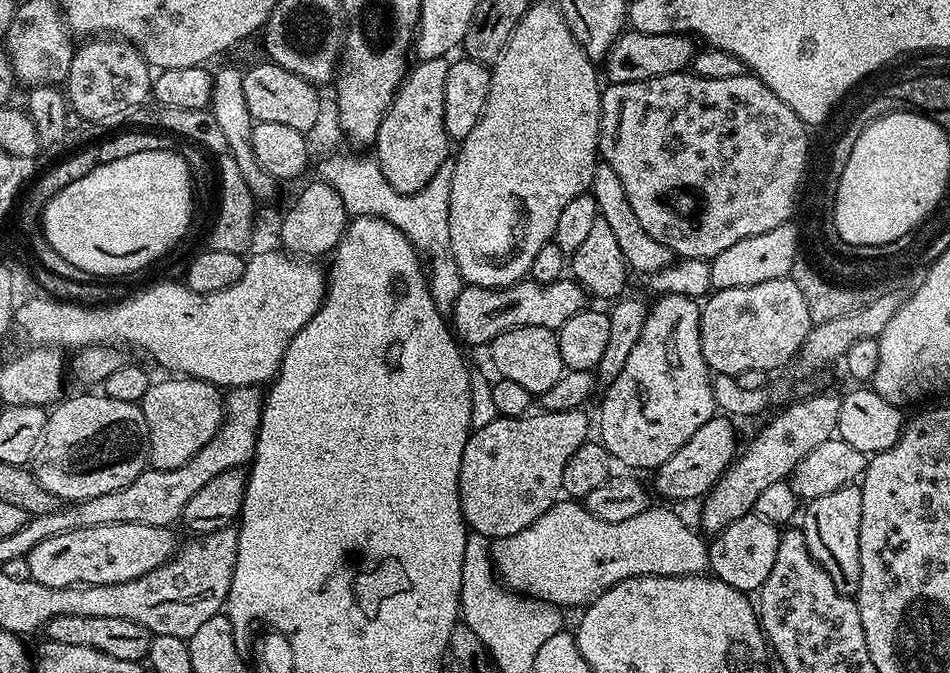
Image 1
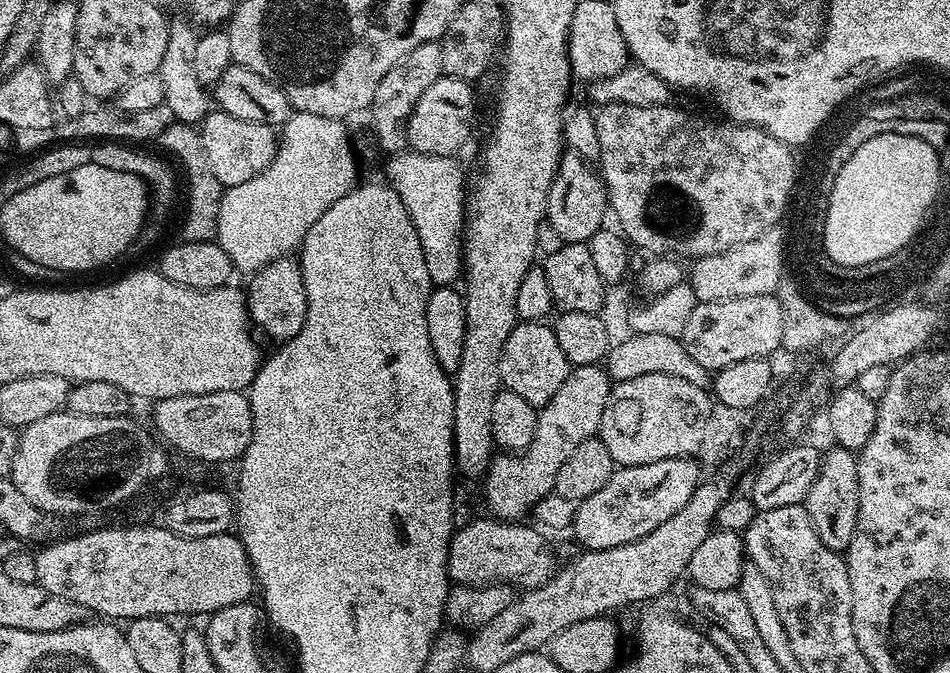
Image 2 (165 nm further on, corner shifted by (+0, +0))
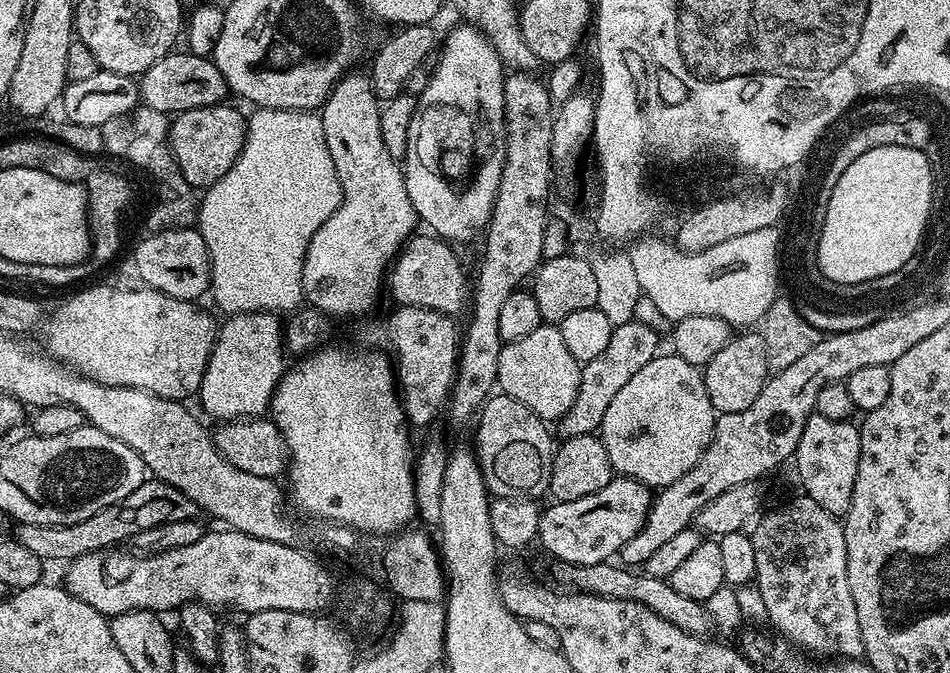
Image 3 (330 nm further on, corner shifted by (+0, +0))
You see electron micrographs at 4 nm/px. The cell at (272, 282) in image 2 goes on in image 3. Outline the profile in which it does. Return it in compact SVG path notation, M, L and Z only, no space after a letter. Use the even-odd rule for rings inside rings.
M237 312L219 325L216 341L206 362L206 374L198 393L198 401L216 422L260 418L269 411L272 395L285 374L285 325L275 312Z

